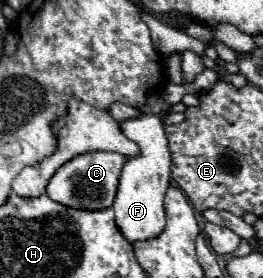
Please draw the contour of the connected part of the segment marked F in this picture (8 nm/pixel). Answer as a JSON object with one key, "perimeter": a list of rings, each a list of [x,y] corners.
{"perimeter":[[[143,114],[137,120],[125,120],[121,122],[121,128],[127,138],[131,138],[139,148],[141,154],[135,158],[129,158],[123,166],[119,188],[115,196],[115,222],[121,234],[127,238],[129,244],[157,238],[165,228],[165,210],[163,210],[163,198],[171,184],[171,154],[167,148],[167,138],[163,130],[163,122],[159,116]]]}

